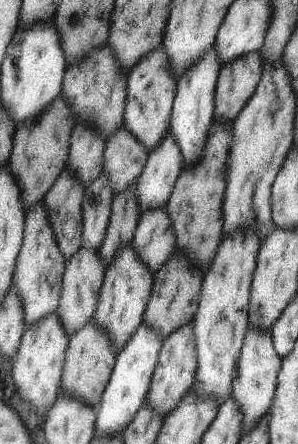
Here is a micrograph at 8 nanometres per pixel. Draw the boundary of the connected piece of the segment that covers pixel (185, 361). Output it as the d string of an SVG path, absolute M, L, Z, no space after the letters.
M192 322L178 328L171 335L166 336L165 340L159 355L159 364L155 368L154 378L151 380L150 394L147 396L148 406L152 410L158 410L164 417L179 406L188 392L193 391L199 372L198 350Z

